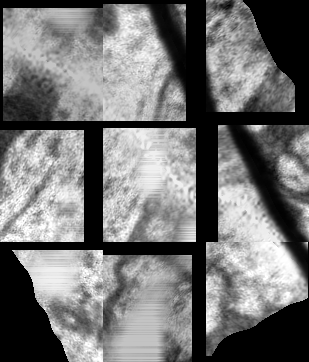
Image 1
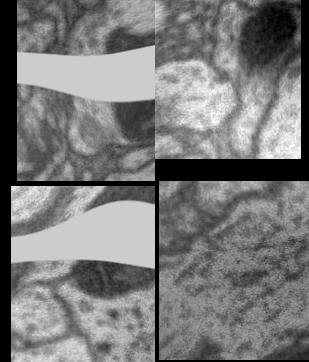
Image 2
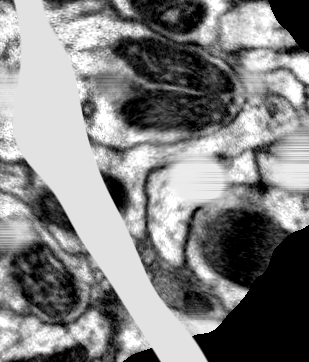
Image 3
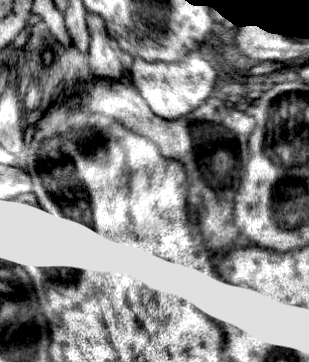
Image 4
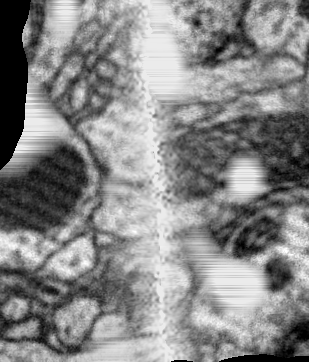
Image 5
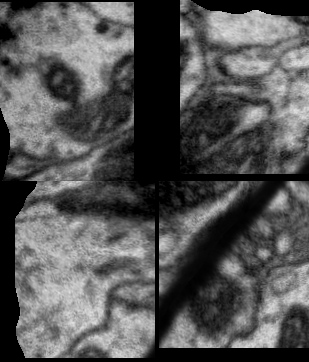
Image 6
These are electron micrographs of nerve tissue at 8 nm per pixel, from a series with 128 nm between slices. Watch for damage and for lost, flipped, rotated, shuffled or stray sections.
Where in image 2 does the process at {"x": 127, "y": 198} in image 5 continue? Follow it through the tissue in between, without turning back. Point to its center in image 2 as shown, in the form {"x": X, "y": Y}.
{"x": 35, "y": 37}

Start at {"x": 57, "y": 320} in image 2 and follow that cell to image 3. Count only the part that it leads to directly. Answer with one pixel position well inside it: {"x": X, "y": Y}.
{"x": 250, "y": 23}

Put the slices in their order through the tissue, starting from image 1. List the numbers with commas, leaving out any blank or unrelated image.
1, 2, 4, 3, 6, 5

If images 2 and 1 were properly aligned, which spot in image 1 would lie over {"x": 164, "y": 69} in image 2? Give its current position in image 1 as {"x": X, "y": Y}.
{"x": 229, "y": 104}

